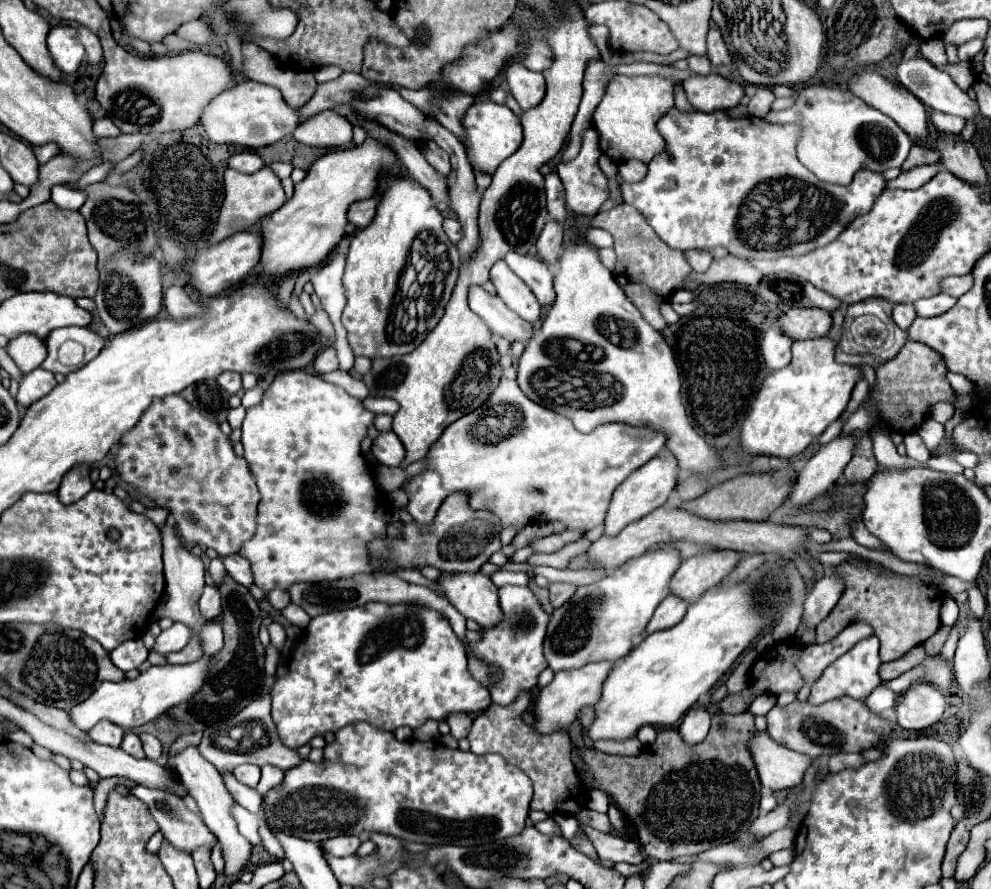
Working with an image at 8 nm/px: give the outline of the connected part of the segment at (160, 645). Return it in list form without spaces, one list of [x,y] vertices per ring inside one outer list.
[[[174,623],[170,629],[166,629],[158,635],[154,651],[168,655],[172,651],[184,649],[188,645],[188,641],[190,641],[190,627],[186,627],[184,623]]]

